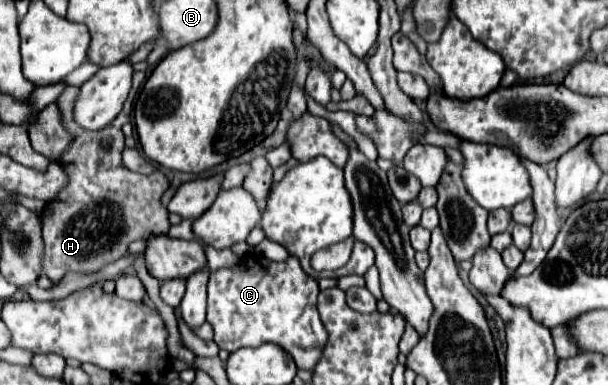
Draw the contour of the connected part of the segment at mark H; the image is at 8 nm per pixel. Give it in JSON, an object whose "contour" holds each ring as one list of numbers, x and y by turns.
{"contour":[[135,74,133,78,135,86,129,100,125,102,125,108,121,110,117,120,113,120,107,128,99,132,83,132,71,120,71,100,75,100,75,92,79,92,79,88,67,86,57,98,61,122,65,130,73,136,73,140,71,144,67,144,65,152,57,160,59,164,63,164,69,182,55,194,55,198,47,202,43,214,43,274,47,274,55,284,61,282,63,276,69,272,99,272,103,266,129,254,131,242,139,238,167,234,169,230,169,214,161,206,161,196,169,188,169,180,165,178,165,174,135,174,127,170,121,162,121,152,125,148,125,136,121,132,121,126,129,122,135,90,143,82,139,74]]}

